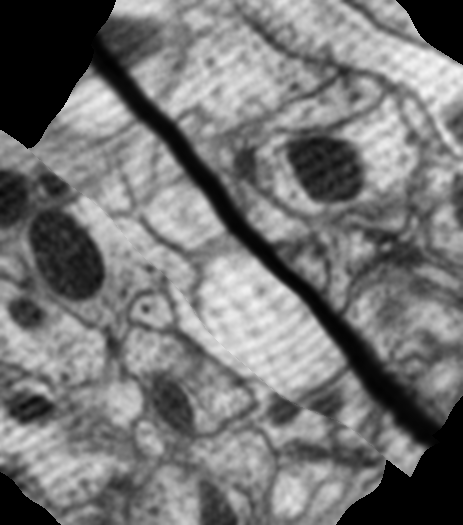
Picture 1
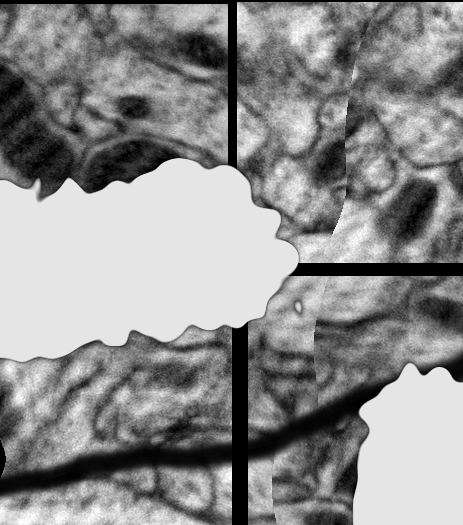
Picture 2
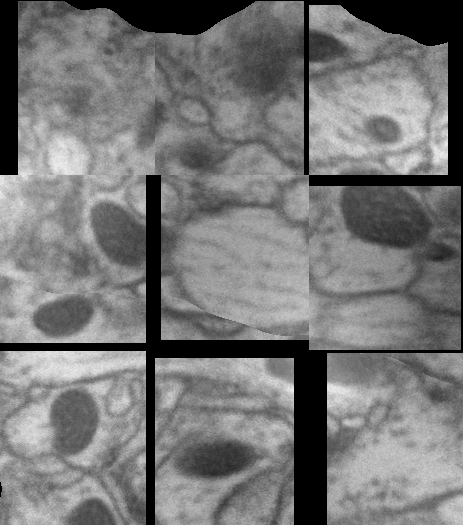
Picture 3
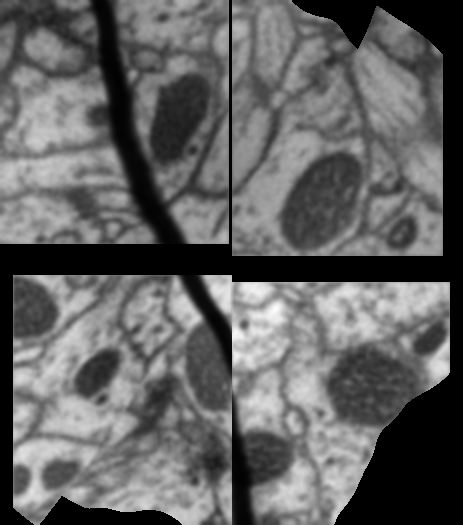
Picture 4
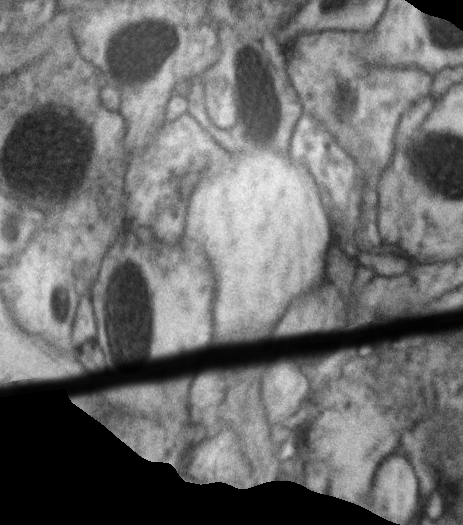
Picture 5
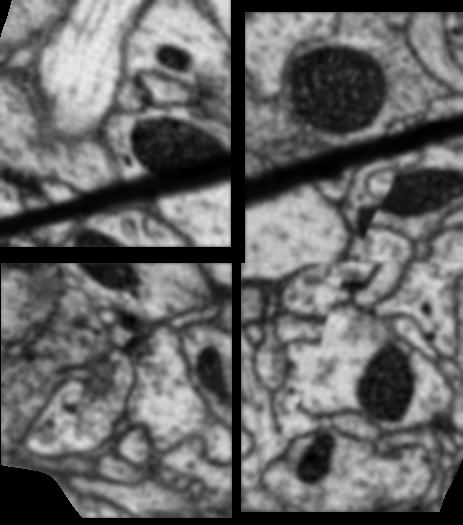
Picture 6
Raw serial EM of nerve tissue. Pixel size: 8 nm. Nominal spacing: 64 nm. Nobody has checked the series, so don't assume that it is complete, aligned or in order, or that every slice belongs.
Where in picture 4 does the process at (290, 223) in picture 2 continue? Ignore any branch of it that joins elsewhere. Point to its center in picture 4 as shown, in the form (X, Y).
(251, 291)

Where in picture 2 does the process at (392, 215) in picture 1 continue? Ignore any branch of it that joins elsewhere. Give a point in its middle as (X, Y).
(258, 408)

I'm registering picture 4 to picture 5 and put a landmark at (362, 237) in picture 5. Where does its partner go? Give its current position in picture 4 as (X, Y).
(132, 228)

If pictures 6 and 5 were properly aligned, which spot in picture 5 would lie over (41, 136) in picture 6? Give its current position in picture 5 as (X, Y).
(150, 407)

